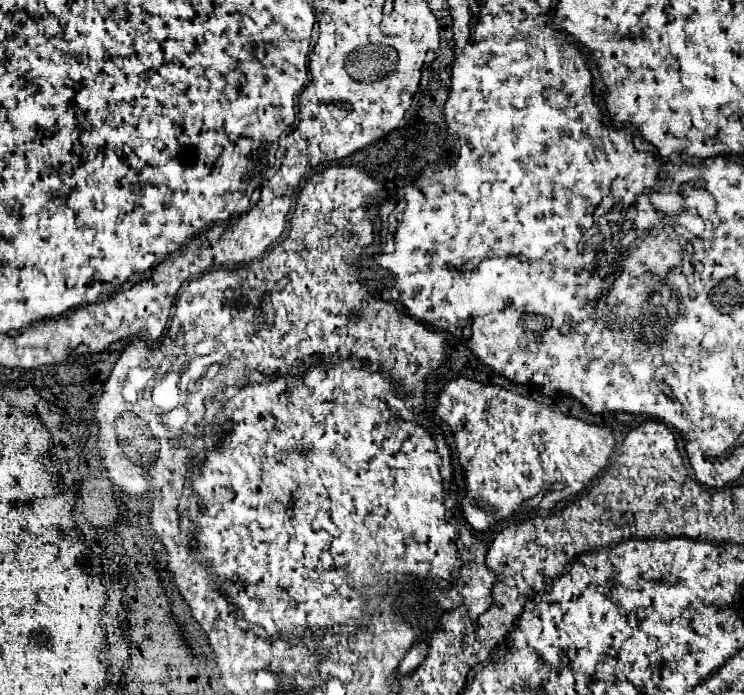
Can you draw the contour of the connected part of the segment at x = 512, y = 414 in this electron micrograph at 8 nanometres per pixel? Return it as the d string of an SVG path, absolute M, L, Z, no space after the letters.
M463 376L447 382L439 392L435 414L441 416L441 420L445 420L453 430L459 462L467 476L467 496L465 502L461 502L461 508L467 522L479 532L487 532L497 522L514 522L511 521L512 512L519 510L525 500L531 500L539 494L541 508L553 508L557 502L579 494L589 480L605 468L615 446L613 432L607 426L587 424L533 398L525 398L493 384L473 382Z

